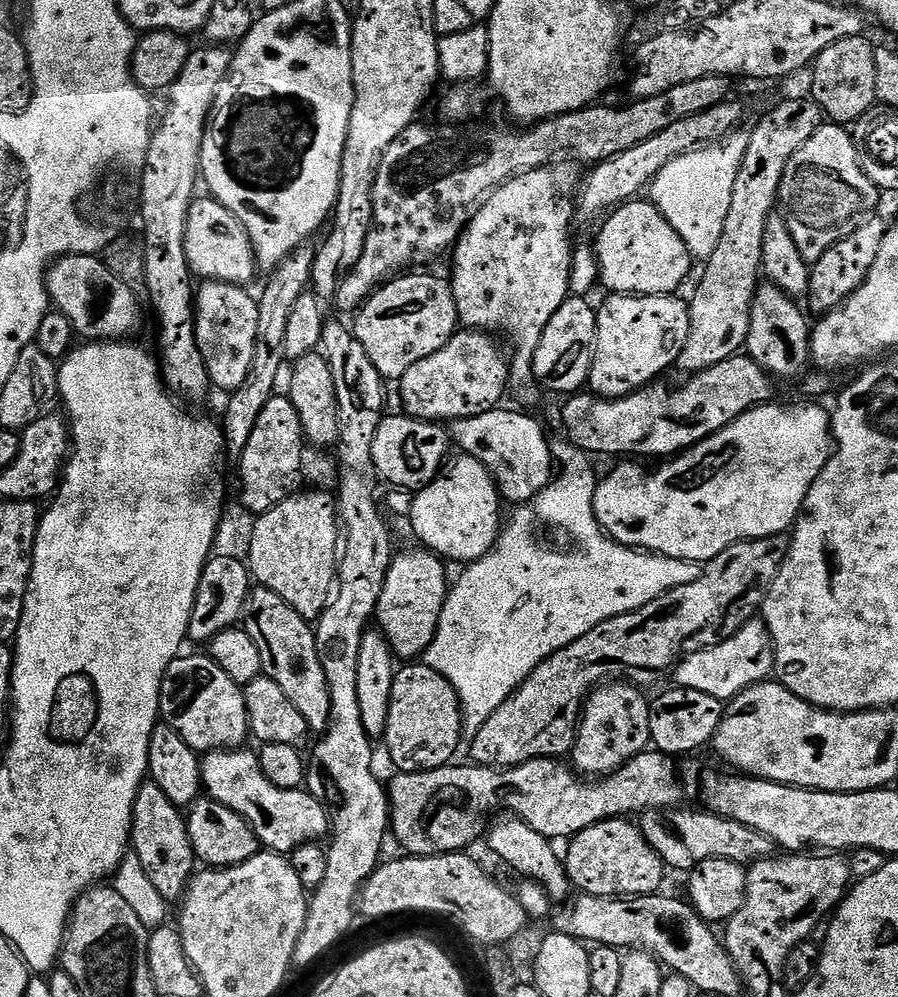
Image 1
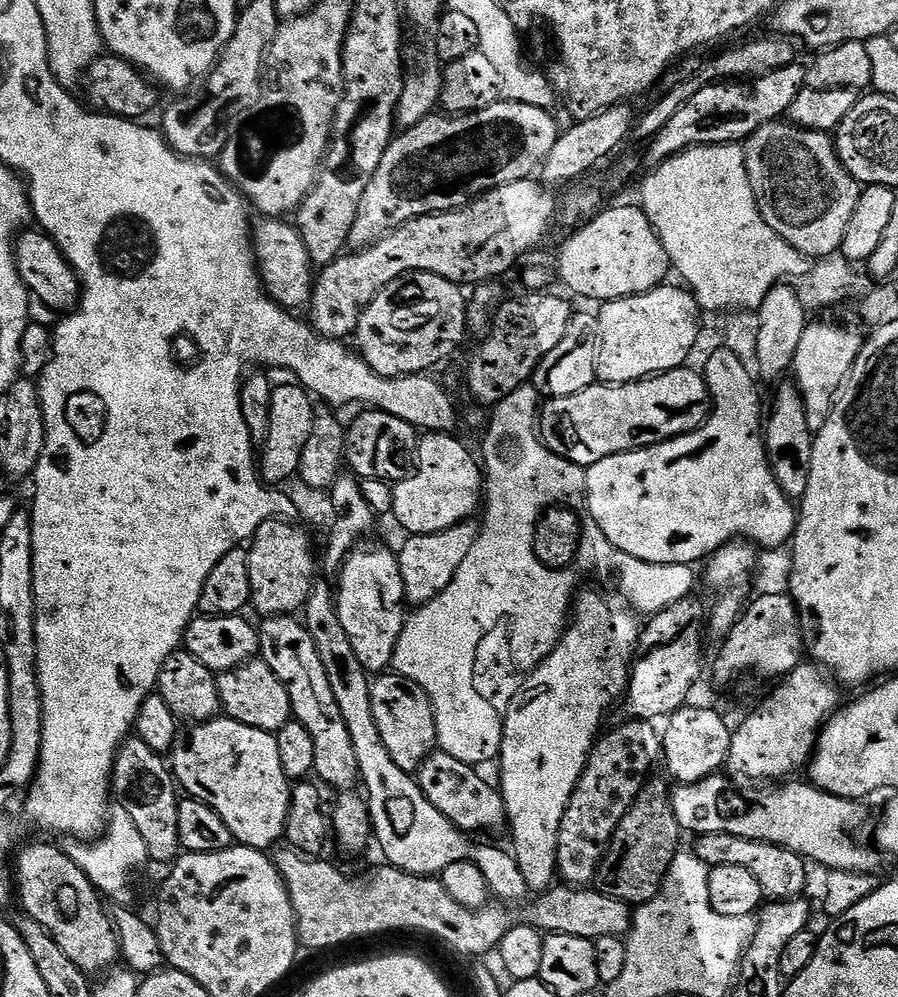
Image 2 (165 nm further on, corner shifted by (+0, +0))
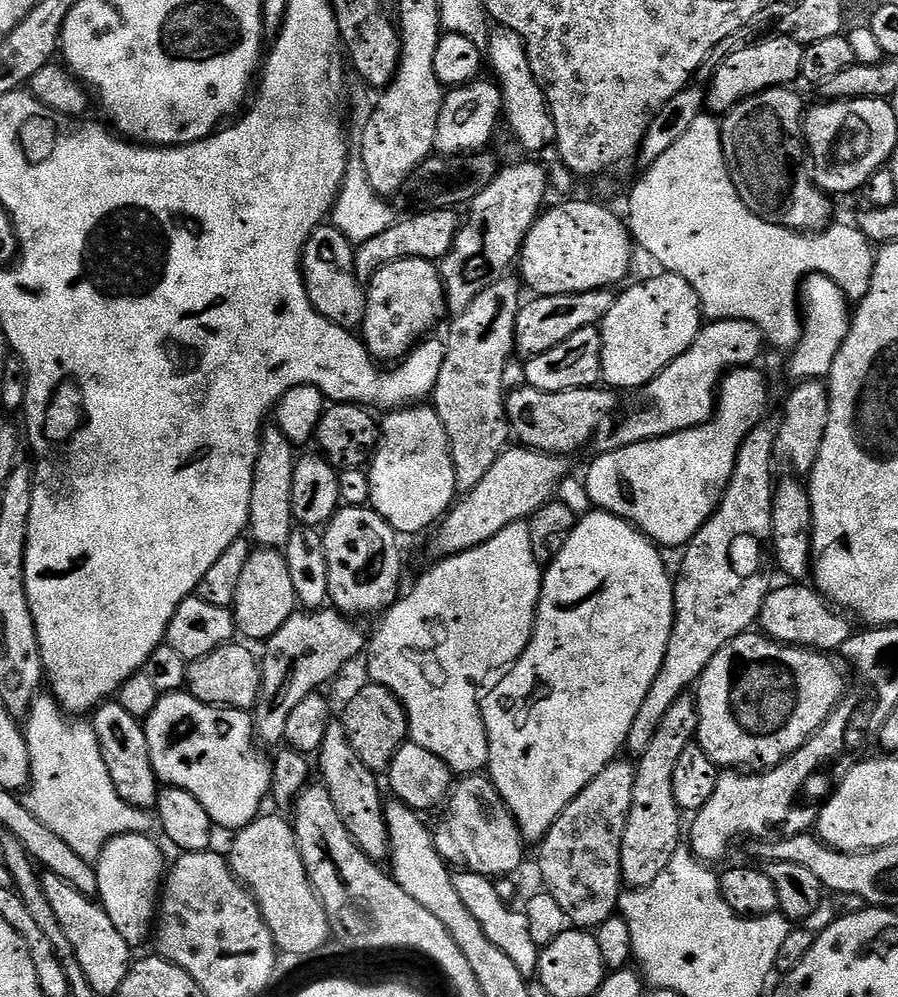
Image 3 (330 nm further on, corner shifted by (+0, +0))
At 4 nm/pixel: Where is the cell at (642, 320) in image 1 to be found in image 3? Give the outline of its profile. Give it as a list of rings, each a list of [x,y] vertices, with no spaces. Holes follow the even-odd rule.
[[[664,272],[660,276],[652,276],[633,288],[628,288],[617,295],[614,306],[606,314],[599,325],[602,338],[602,362],[600,375],[609,389],[620,388],[643,389],[644,385],[654,379],[666,366],[670,366],[694,342],[702,327],[702,309],[698,294],[694,294],[694,286],[673,272]]]

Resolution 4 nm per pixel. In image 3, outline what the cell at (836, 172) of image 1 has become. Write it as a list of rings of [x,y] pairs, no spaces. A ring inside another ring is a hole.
[[[792,86],[767,88],[747,96],[723,113],[720,137],[728,173],[747,208],[771,224],[783,224],[785,228],[811,234],[829,227],[834,217],[829,193],[822,191],[807,171],[799,172],[792,161],[805,159],[803,139],[799,135],[784,136],[784,132],[799,133],[802,128],[806,104],[794,89]]]

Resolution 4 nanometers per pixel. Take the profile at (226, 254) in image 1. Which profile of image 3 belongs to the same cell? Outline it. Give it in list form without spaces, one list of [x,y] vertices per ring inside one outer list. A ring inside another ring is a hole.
[[[325,222],[312,231],[302,253],[304,285],[312,307],[330,322],[349,330],[356,330],[364,323],[366,288],[356,279],[356,254],[354,245],[331,223]]]

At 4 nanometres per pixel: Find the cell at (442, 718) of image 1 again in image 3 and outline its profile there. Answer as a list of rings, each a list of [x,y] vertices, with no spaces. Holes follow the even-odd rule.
[[[365,683],[365,688],[360,688],[348,700],[344,708],[342,723],[346,736],[350,738],[350,746],[354,746],[354,754],[366,762],[371,772],[377,774],[387,773],[394,754],[409,739],[408,715],[400,699],[386,686]]]

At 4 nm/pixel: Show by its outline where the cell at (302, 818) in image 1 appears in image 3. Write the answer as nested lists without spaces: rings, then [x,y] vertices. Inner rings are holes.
[[[181,690],[161,695],[154,710],[143,721],[143,726],[146,742],[150,742],[154,774],[160,779],[161,785],[181,788],[194,794],[194,798],[202,802],[202,810],[210,814],[217,829],[229,828],[229,833],[235,834],[261,815],[263,808],[260,807],[264,799],[269,799],[272,791],[273,761],[258,743],[253,717],[245,709],[215,708],[198,702],[198,698],[191,696],[187,690]]]

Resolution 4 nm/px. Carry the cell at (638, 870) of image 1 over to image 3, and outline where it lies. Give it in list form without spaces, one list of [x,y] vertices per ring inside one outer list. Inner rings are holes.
[[[691,695],[679,696],[666,710],[658,731],[650,746],[638,758],[635,765],[634,794],[630,802],[630,814],[622,838],[622,866],[620,879],[629,889],[641,889],[652,882],[670,864],[675,850],[682,844],[680,838],[680,816],[682,810],[674,798],[674,769],[678,767],[678,757],[686,746],[693,744],[698,730],[698,710]]]

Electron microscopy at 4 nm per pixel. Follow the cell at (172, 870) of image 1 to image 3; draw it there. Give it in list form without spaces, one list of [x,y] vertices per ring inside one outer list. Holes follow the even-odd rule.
[[[113,698],[91,713],[90,723],[102,750],[102,762],[106,762],[106,770],[110,770],[114,790],[118,790],[118,794],[122,794],[130,806],[155,809],[162,785],[154,774],[154,762],[150,760],[150,742],[146,742],[146,730],[141,717],[130,714],[130,710],[126,710],[119,699]]]

